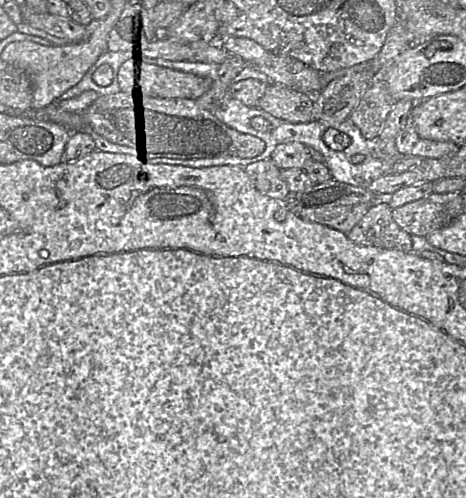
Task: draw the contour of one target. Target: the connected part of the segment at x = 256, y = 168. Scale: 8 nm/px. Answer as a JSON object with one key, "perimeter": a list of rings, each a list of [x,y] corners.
{"perimeter":[[[270,159],[251,163],[244,169],[252,185],[261,194],[283,201],[291,194],[280,177],[281,169]]]}

